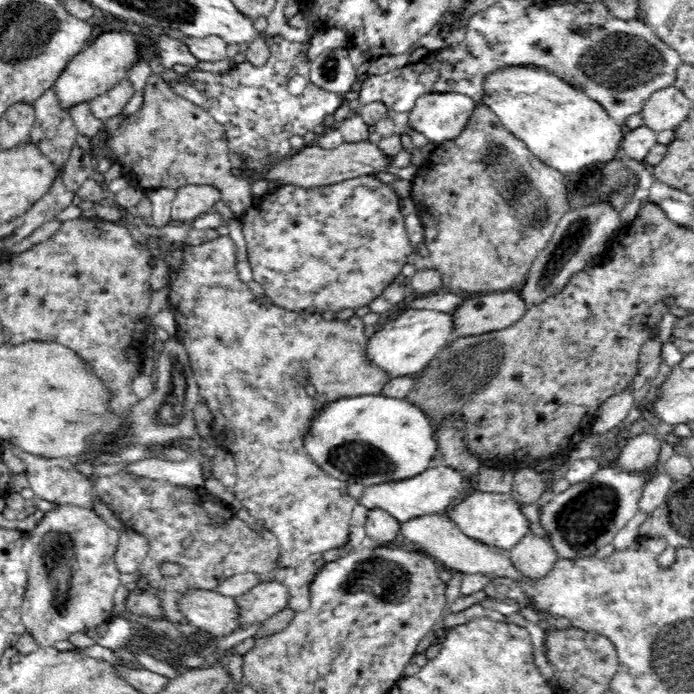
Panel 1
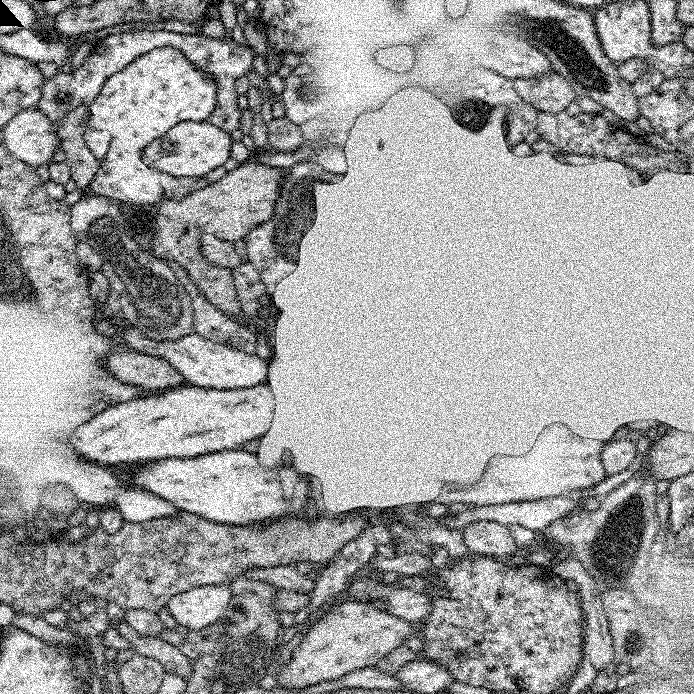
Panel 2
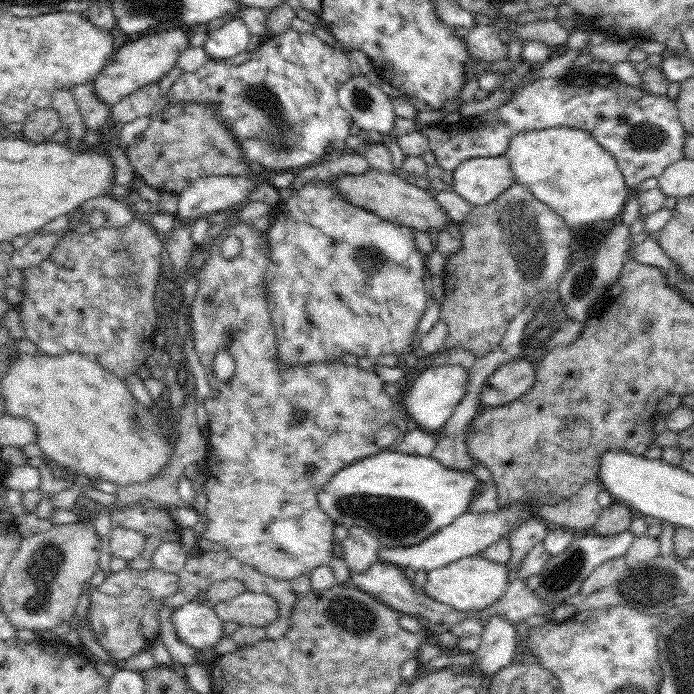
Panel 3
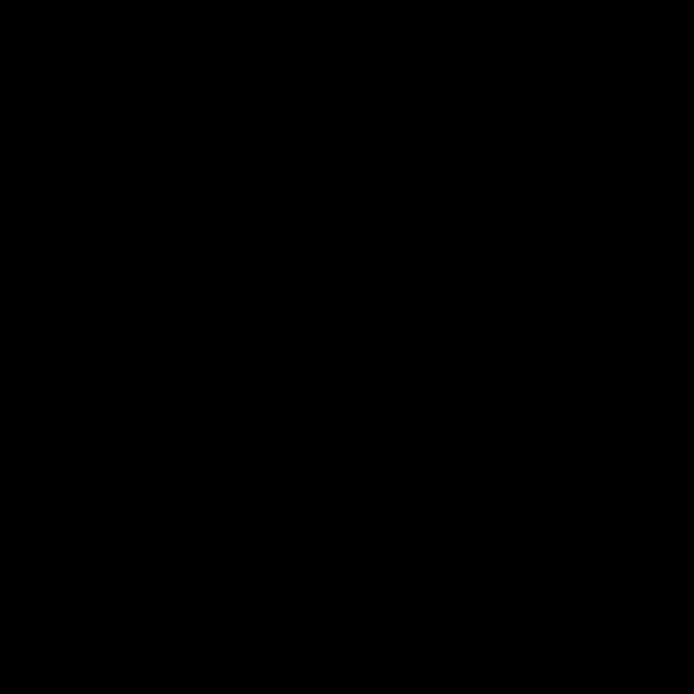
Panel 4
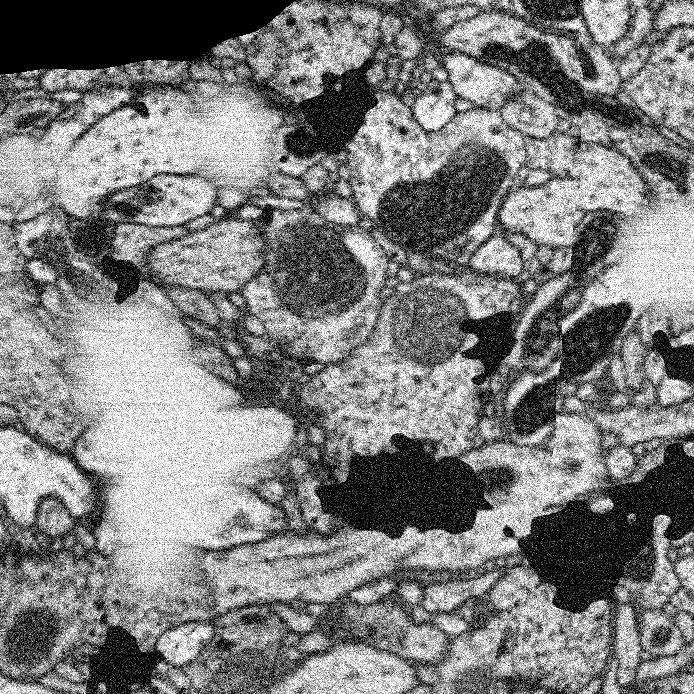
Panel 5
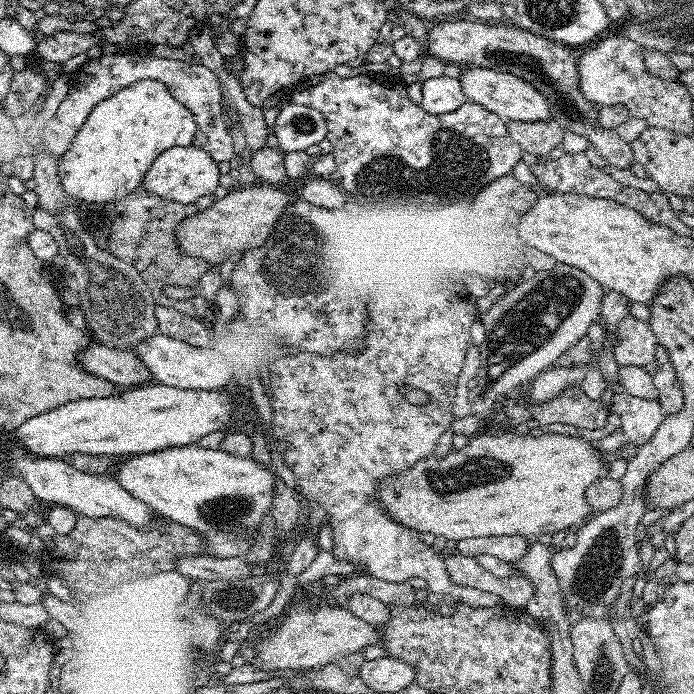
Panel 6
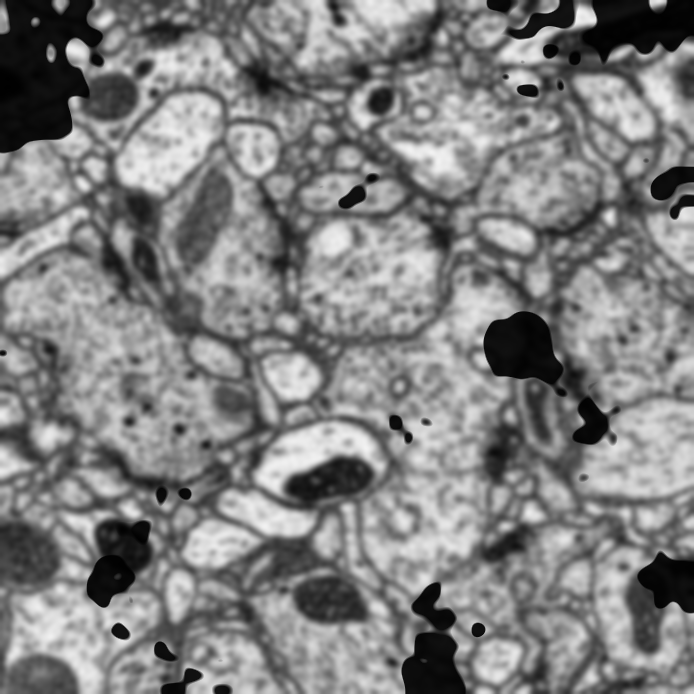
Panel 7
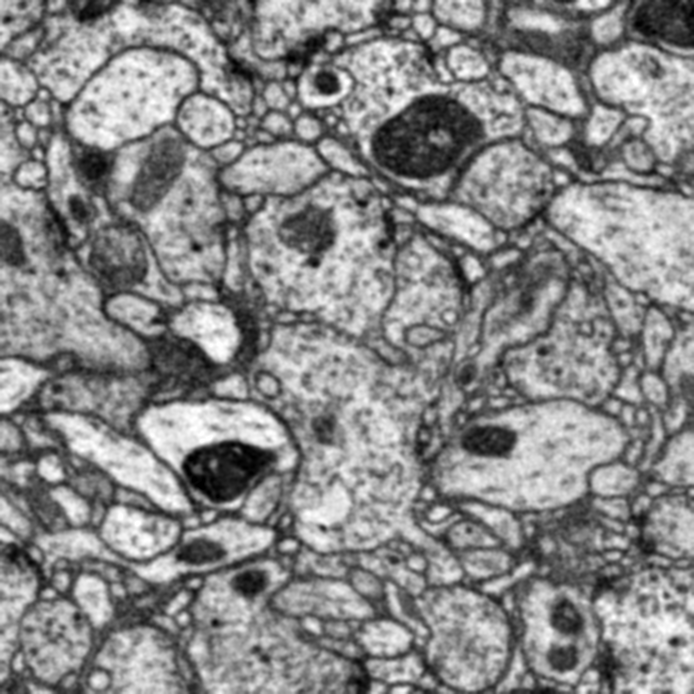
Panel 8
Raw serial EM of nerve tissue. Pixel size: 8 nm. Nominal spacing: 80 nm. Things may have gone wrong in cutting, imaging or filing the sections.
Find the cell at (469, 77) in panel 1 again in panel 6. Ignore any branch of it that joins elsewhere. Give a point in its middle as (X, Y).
(197, 87)

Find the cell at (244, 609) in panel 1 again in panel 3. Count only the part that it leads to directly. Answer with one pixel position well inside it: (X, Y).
(255, 608)

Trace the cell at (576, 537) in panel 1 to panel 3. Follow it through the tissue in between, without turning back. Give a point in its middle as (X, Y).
(562, 576)

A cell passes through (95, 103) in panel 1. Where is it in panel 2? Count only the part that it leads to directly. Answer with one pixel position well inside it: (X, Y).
(553, 93)

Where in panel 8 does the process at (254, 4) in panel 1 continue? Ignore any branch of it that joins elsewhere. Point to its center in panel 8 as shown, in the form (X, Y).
(461, 10)

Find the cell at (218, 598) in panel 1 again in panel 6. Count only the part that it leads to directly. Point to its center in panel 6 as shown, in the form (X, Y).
(385, 675)

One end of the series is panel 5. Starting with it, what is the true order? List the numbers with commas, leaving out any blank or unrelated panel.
5, 2, 6, 8, 3, 7, 1

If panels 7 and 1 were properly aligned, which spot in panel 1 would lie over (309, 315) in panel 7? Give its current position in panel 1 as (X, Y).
(402, 269)

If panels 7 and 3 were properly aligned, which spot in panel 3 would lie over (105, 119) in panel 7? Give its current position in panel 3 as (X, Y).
(646, 160)

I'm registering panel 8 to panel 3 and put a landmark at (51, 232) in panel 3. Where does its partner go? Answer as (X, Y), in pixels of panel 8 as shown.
(612, 284)

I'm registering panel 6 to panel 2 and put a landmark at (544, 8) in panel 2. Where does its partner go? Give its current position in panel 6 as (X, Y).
(531, 42)

